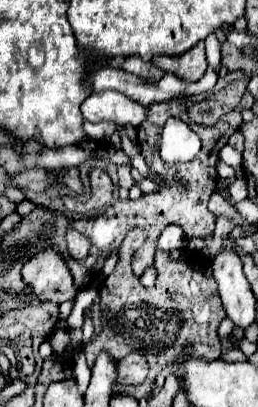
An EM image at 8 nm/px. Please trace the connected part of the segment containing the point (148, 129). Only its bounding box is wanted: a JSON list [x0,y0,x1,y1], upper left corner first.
[112,98,242,276]

